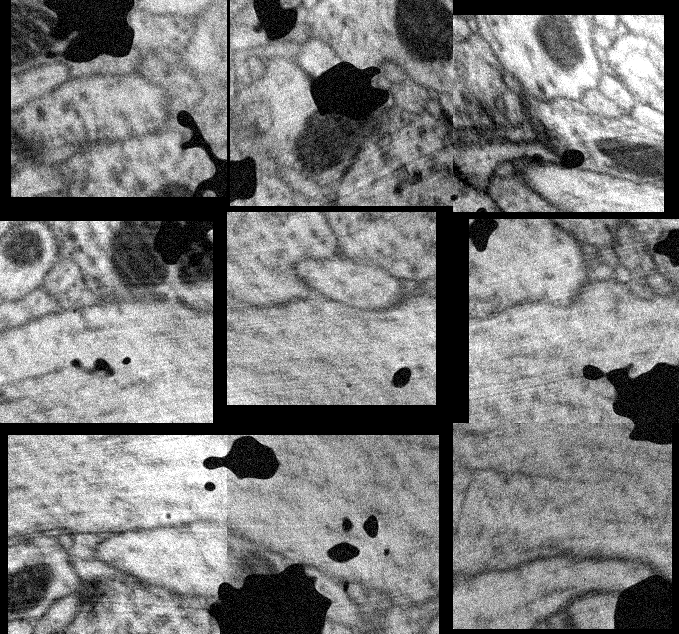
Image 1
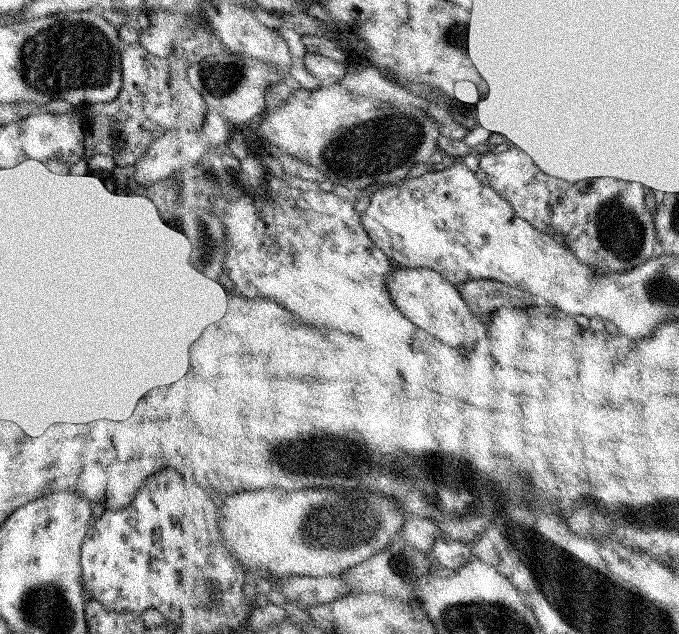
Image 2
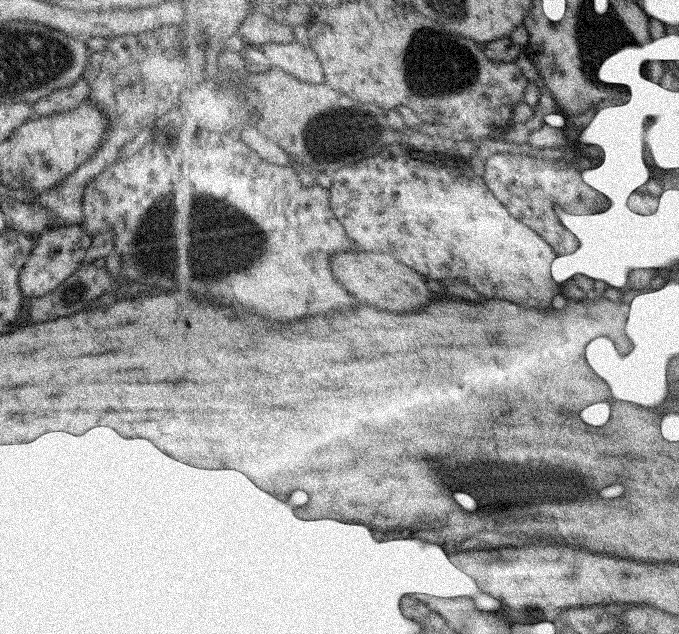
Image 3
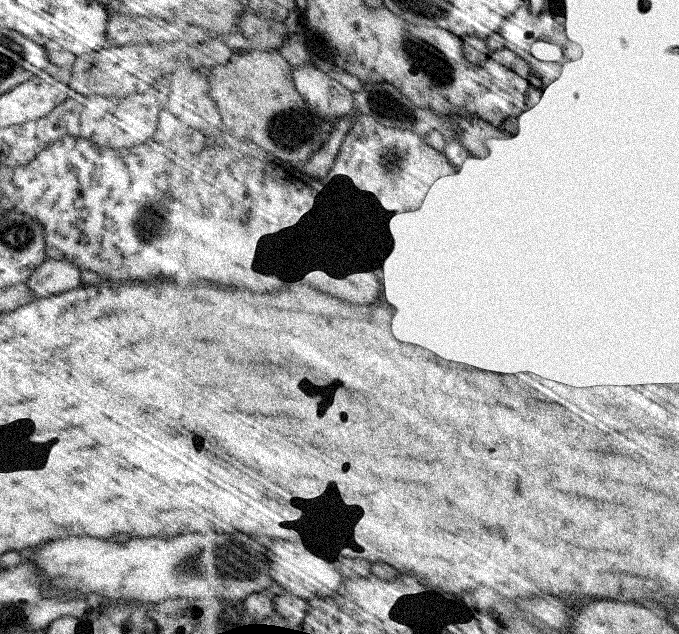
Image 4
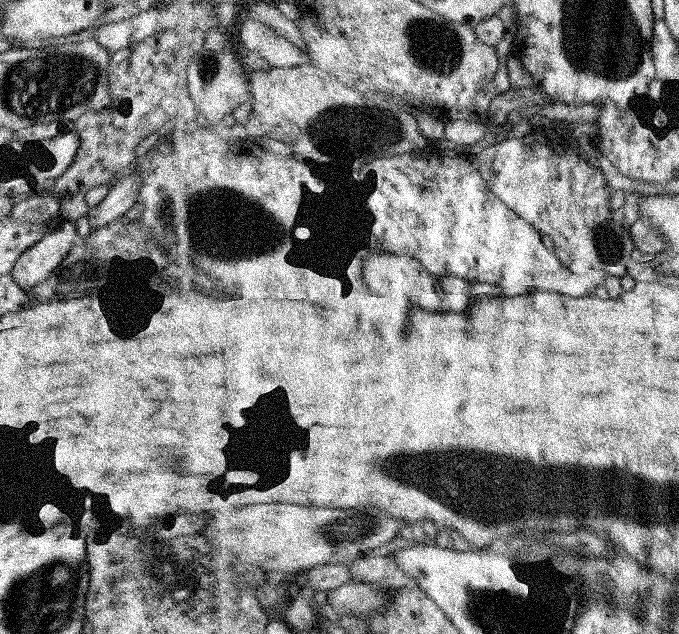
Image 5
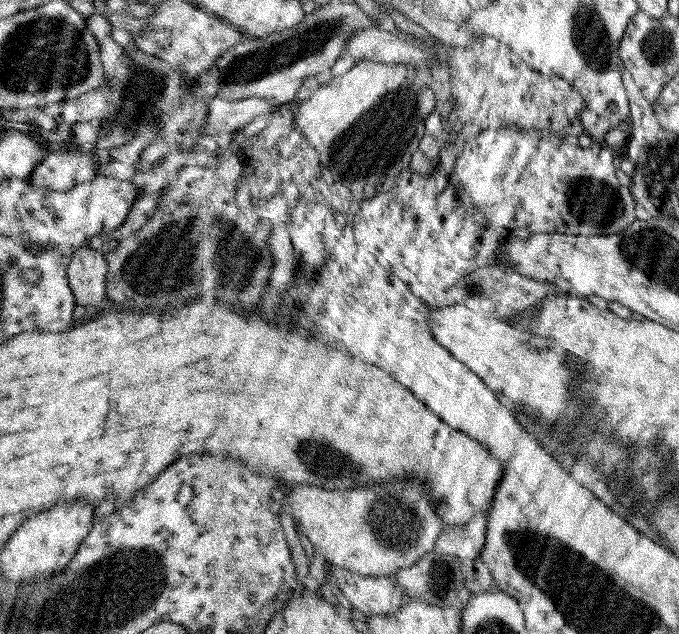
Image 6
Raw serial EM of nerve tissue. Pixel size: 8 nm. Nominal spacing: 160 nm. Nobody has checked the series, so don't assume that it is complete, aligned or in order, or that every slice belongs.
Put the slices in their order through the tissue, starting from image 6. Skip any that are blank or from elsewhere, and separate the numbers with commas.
6, 2, 5, 3, 1, 4

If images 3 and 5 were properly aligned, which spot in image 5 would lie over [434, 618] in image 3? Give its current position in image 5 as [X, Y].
[449, 628]

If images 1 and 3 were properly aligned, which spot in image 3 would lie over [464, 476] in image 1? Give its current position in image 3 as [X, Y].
[487, 458]

